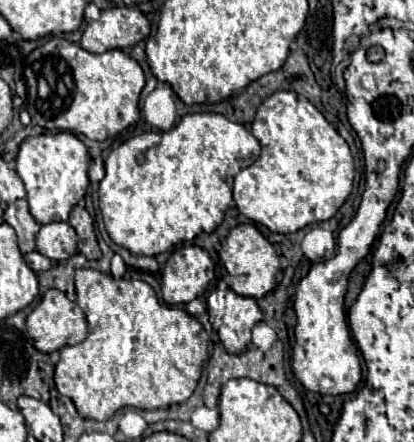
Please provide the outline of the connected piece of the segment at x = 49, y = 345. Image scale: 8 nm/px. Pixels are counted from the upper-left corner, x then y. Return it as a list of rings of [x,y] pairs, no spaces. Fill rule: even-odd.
[[[47,290],[41,298],[41,302],[33,308],[33,312],[27,316],[27,332],[35,340],[35,348],[39,352],[55,352],[63,348],[65,344],[79,344],[87,338],[87,320],[83,310],[77,306],[77,302],[71,302],[61,290]]]

